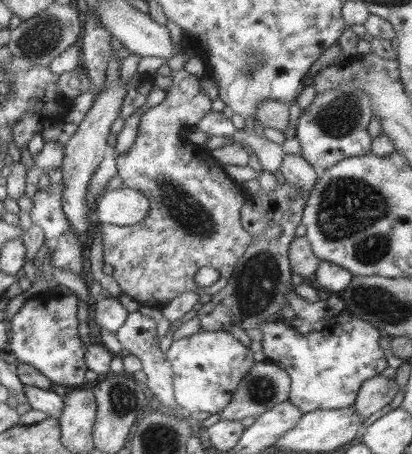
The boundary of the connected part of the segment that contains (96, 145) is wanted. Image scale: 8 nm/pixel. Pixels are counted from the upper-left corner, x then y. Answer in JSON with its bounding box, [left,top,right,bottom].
[60,53,141,238]

